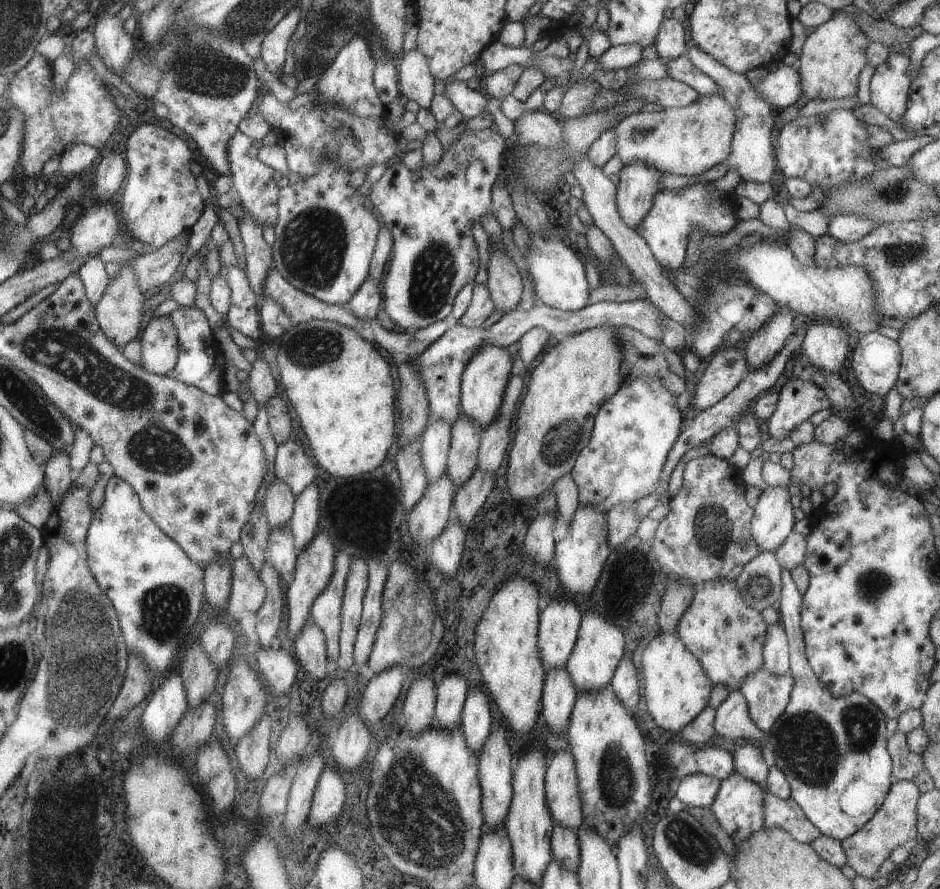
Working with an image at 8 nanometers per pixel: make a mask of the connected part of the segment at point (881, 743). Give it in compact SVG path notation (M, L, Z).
M781 570L780 594L776 608L778 619L785 630L788 639L789 673L793 678L787 706L777 721L771 726L766 745L771 745L775 763L781 768L785 780L789 782L790 798L801 808L803 815L812 826L825 837L845 840L855 834L883 804L889 786L893 782L892 761L885 742L891 736L885 728L886 718L861 694L852 693L847 696L833 696L821 682L815 678L804 656L804 643L800 628L800 611L802 595L799 594L790 572Z

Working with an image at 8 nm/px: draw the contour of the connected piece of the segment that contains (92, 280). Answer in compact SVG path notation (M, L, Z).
M98 255L91 256L76 272L81 278L85 298L91 306L95 306L101 300L101 296L105 294L108 284L104 262L99 259Z

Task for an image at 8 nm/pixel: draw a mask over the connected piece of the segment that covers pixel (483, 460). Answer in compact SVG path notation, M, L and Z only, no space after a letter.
M511 375L497 418L481 432L476 461L477 469L494 473L500 466L503 454L509 446L511 414L513 414L517 397L521 396L521 390L523 390L522 378Z

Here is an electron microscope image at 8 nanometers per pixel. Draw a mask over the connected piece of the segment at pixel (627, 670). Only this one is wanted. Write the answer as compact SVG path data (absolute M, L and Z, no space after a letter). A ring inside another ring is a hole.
M627 652L619 660L609 683L617 702L621 702L623 710L627 708L631 712L639 702L639 680L637 680L637 670L631 664L631 658L627 656Z

